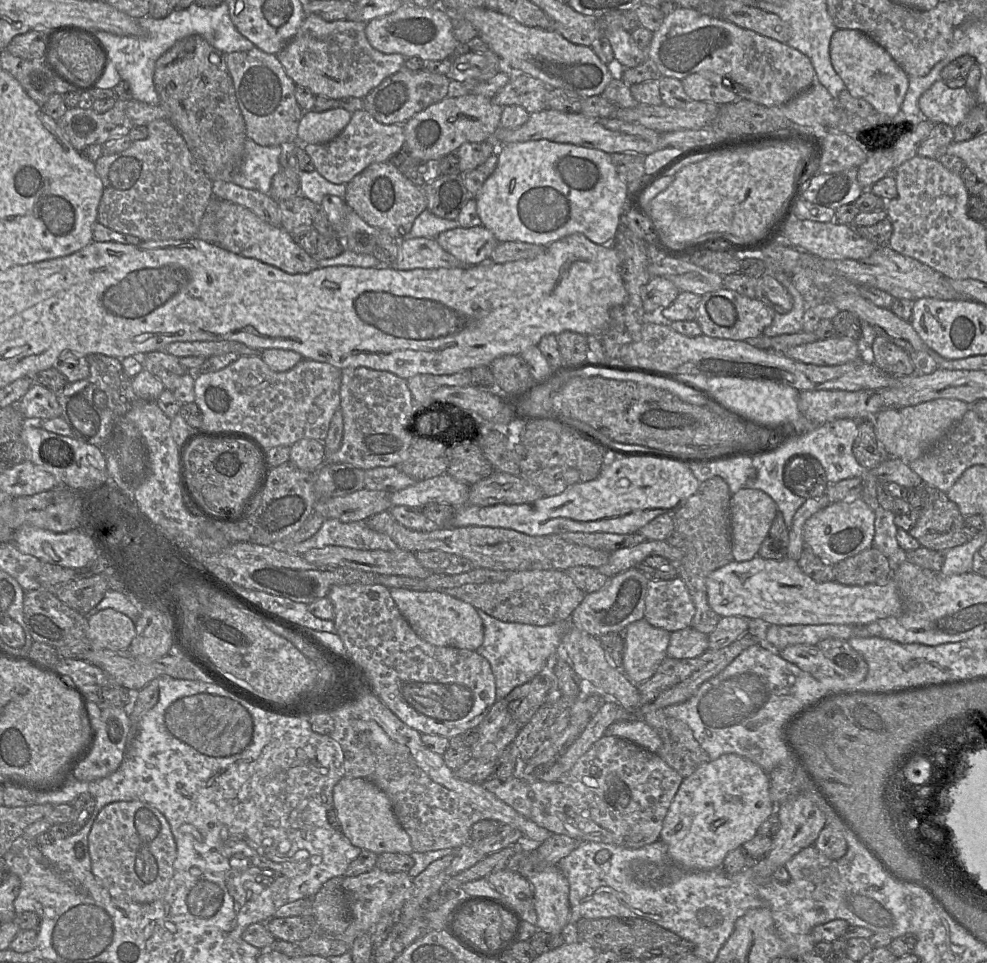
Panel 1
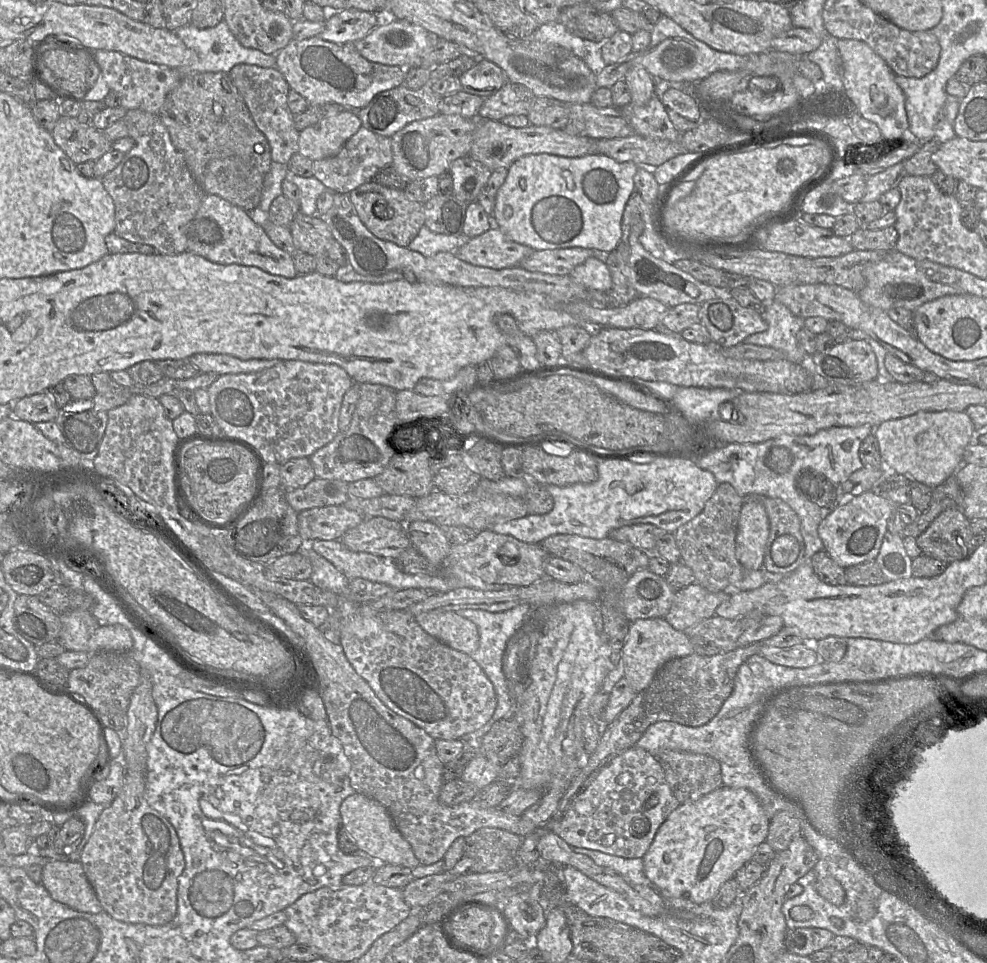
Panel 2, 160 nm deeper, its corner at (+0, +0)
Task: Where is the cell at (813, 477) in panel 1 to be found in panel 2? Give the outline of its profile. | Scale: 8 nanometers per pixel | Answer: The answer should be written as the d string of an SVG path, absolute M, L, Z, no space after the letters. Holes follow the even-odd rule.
M814 470L799 471L795 489L802 497L823 509L831 509L837 505L837 485Z

